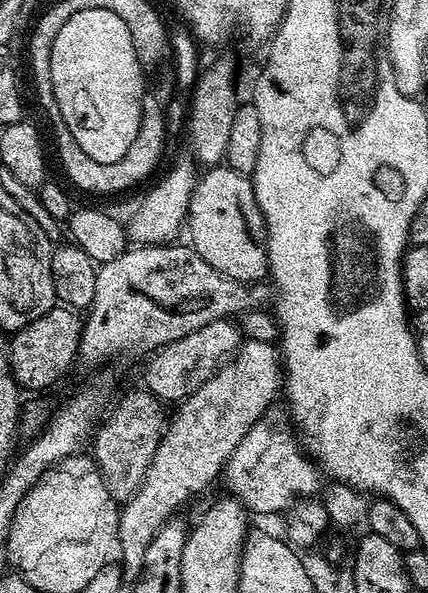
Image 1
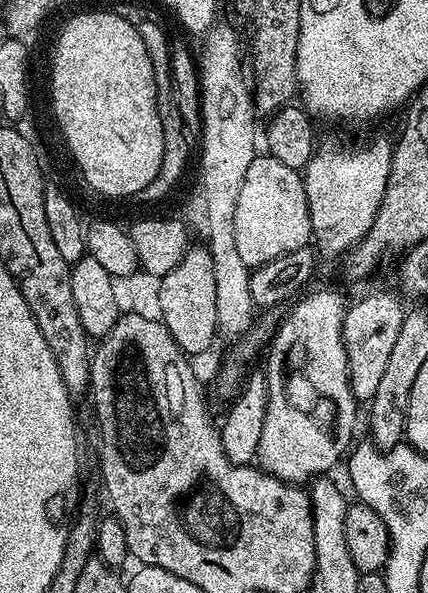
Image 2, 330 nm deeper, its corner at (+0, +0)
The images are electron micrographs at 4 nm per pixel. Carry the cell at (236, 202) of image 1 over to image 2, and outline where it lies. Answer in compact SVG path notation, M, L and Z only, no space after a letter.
M267 154L256 155L250 166L246 166L246 179L242 181L238 207L234 213L234 243L238 245L238 255L242 257L242 262L246 262L249 270L255 270L274 258L282 258L282 254L309 247L311 240L310 206L306 202L303 175L297 169L278 162L278 158Z

